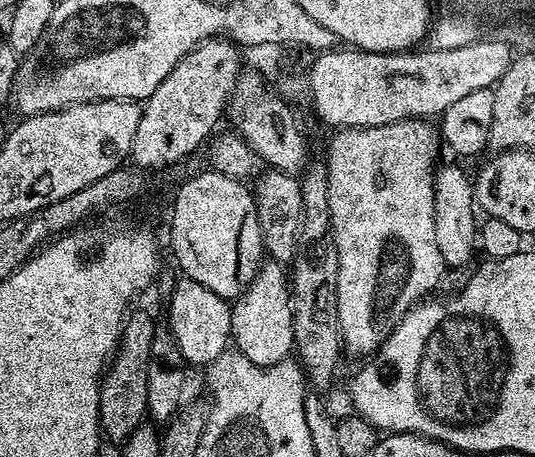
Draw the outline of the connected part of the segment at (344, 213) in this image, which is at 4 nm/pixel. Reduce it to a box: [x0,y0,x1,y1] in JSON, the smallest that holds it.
[325,119,445,358]

